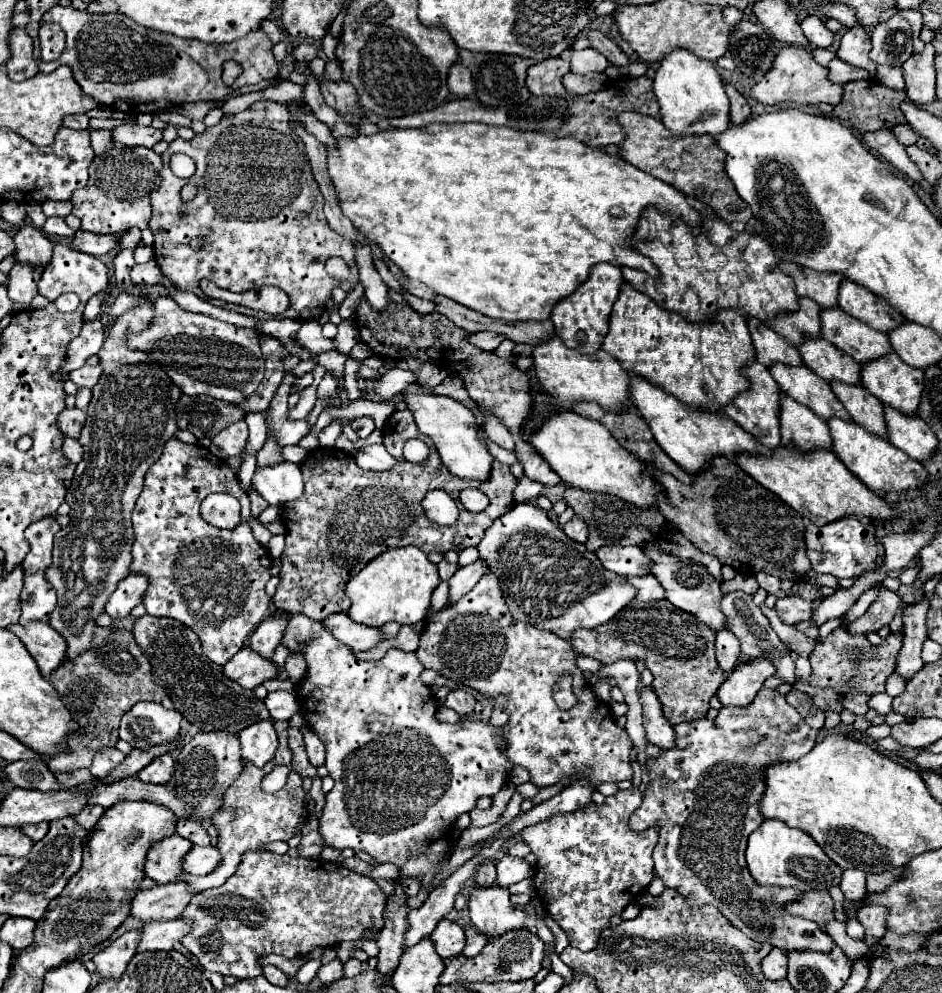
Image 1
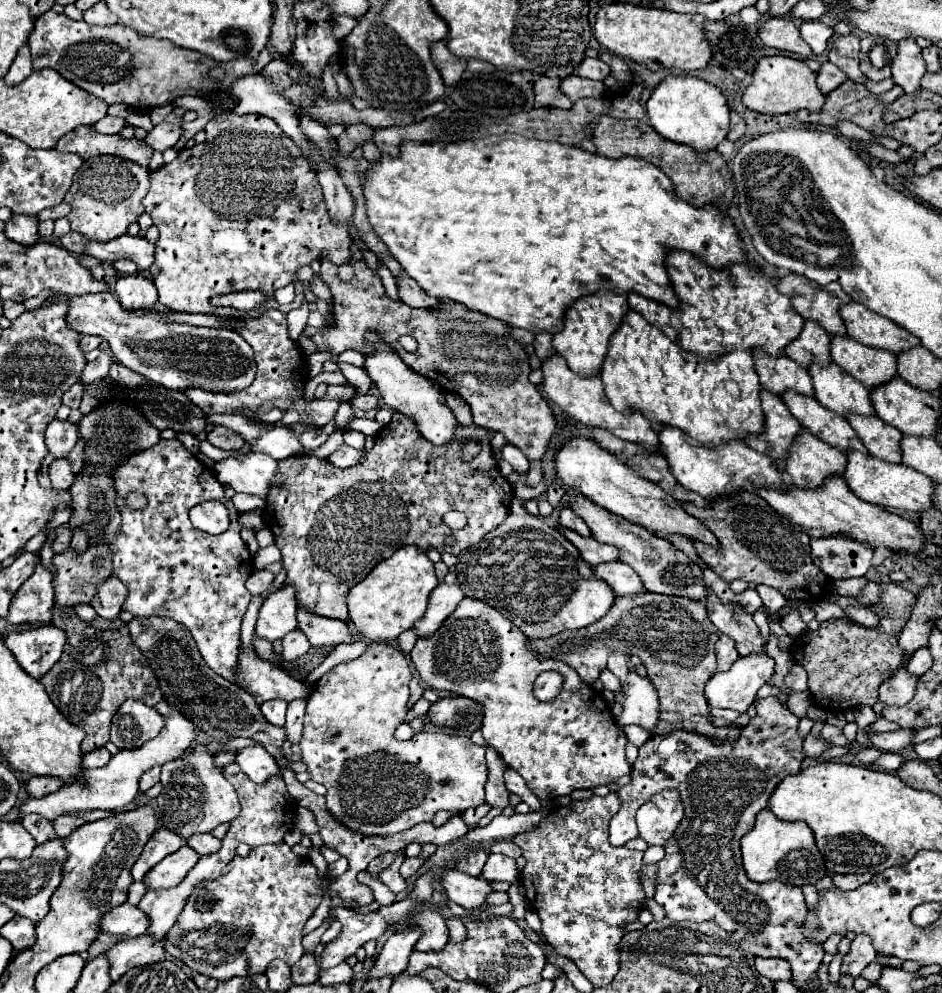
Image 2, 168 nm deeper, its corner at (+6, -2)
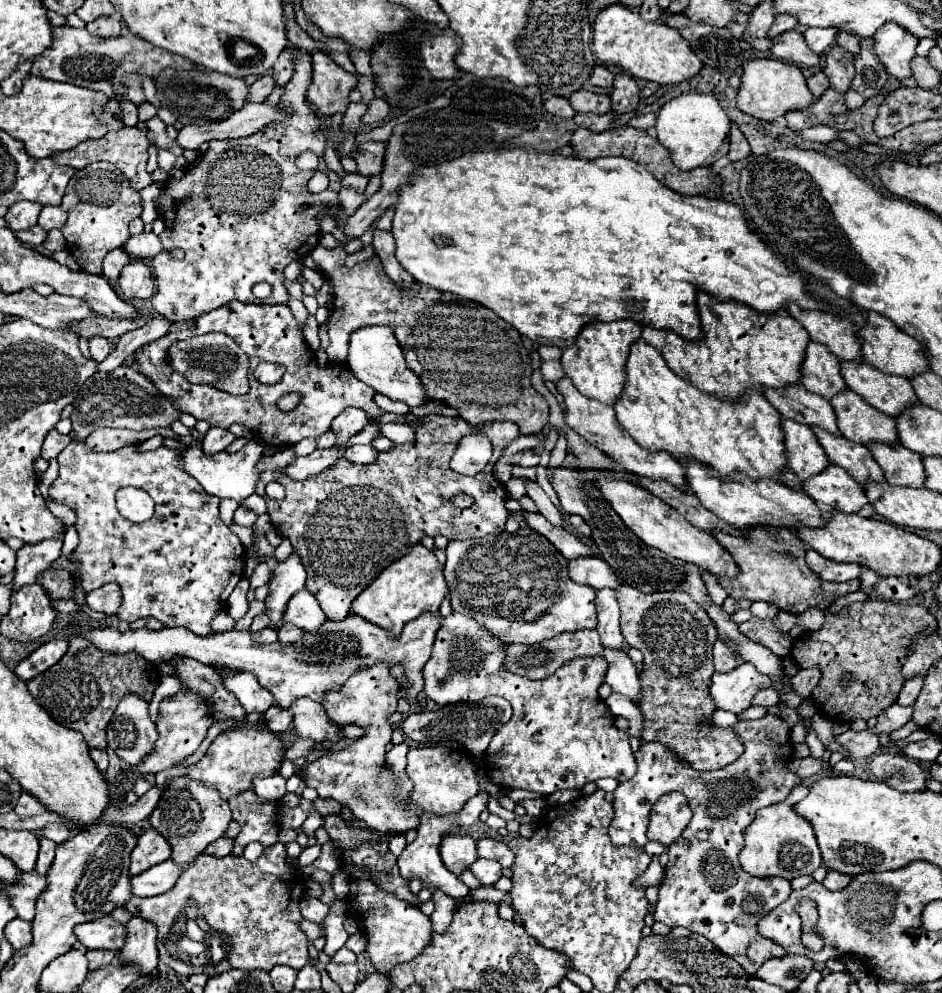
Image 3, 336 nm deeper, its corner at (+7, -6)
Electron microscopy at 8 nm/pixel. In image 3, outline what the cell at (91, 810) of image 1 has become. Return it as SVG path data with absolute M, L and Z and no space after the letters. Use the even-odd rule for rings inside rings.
M48 823L44 829L40 829L40 835L44 835L46 839L50 839L54 843L64 843L72 835L72 831L68 827L64 827L64 825Z

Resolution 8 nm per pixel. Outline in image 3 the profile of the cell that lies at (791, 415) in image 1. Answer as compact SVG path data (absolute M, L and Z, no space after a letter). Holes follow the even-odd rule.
M830 463L822 473L804 479L802 491L818 505L824 503L844 513L858 513L868 503L862 485L836 463Z

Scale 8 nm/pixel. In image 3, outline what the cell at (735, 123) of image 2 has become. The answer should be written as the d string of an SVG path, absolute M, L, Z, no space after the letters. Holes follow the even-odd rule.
M732 125L732 131L730 131L730 151L728 151L728 159L730 161L740 161L744 159L746 155L750 155L750 145L746 141L746 137L742 135L742 131Z

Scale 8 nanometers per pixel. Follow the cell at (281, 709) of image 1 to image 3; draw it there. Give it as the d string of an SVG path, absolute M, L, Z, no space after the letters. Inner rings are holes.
M274 705L266 711L264 719L266 719L266 727L272 733L284 733L292 723L292 715L286 709L280 709L280 707L274 707Z

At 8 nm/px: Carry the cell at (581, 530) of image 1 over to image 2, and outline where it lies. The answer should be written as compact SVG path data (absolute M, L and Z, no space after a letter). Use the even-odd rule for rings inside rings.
M569 507L561 509L559 523L561 523L563 527L567 527L567 529L577 531L577 533L579 533L579 535L583 535L583 537L591 537L591 531L589 531L587 523L585 523L585 521L583 521L579 515L575 515L575 513L573 513Z

